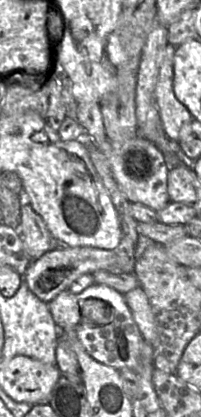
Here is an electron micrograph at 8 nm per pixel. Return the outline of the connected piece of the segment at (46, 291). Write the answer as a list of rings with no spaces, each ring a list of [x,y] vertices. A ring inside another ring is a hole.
[[[62,245],[38,259],[32,260],[25,269],[22,277],[31,292],[40,300],[48,303],[59,293],[68,290],[69,286],[84,274],[93,274],[104,270],[112,274],[121,274],[118,267],[118,256],[115,250],[105,250],[90,246],[70,247]]]

